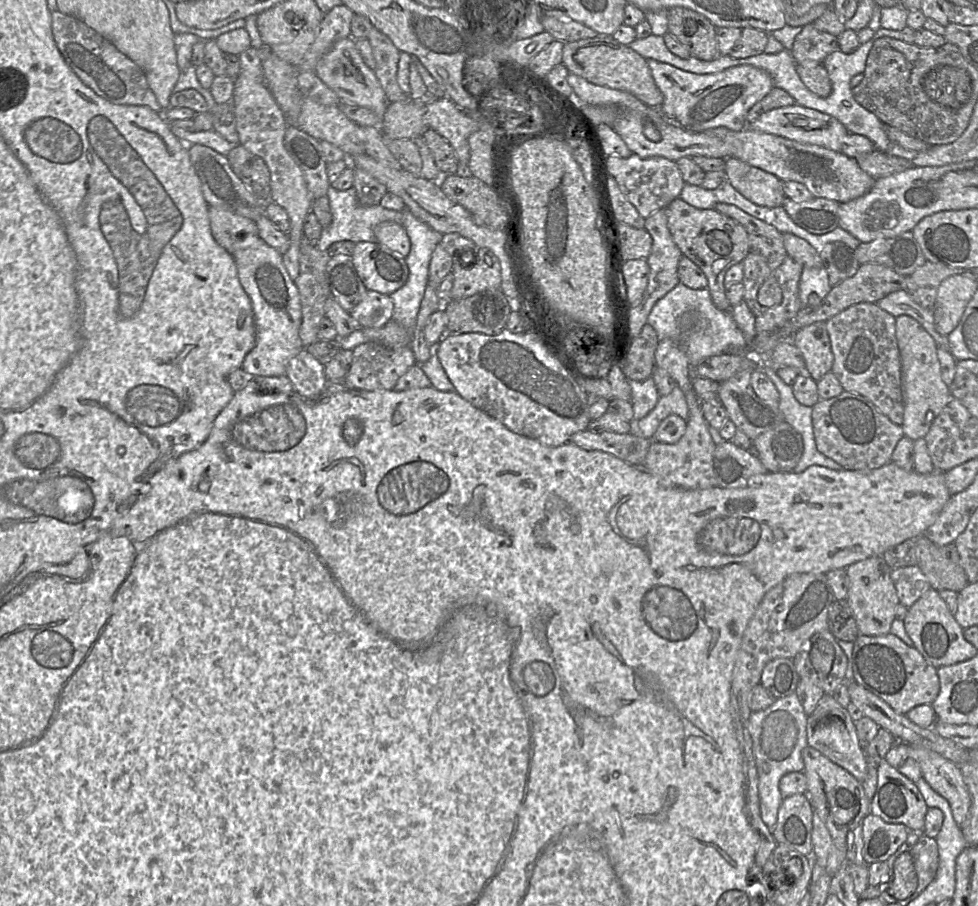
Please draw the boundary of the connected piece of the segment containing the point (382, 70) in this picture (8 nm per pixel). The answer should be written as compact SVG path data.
M372 27L368 37L376 62L375 75L385 92L389 103L406 101L407 96L397 82L400 51L391 39Z

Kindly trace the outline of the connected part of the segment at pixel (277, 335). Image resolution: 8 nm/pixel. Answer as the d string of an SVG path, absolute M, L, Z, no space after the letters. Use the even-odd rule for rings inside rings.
M248 237L242 249L232 256L241 286L251 300L256 331L256 344L245 356L241 368L254 375L285 376L289 361L304 350L299 337L302 323L299 291L283 265L282 254L260 237Z

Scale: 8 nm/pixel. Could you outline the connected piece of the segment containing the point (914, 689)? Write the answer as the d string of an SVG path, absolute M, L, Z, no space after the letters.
M893 634L859 635L848 659L848 679L886 702L896 713L907 714L923 704L932 704L940 690L937 668L929 664L919 651L906 645Z

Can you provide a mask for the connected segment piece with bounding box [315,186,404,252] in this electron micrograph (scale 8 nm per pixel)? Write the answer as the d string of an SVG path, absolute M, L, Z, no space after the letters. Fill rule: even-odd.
M330 186L327 191L327 197L332 213L332 222L329 226L323 227L321 236L315 245L322 252L326 252L330 245L340 241L376 243L374 228L382 222L392 221L403 225L404 217L401 211L389 210L380 204L369 207L361 206L353 187L340 191Z

